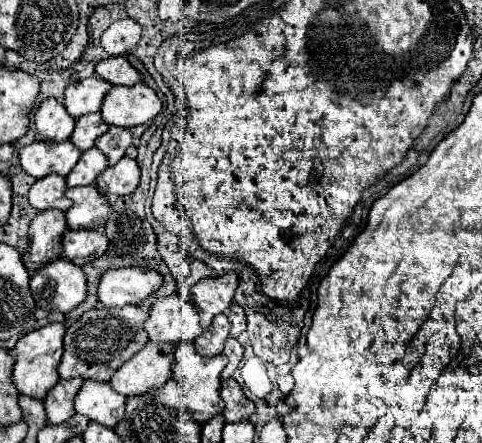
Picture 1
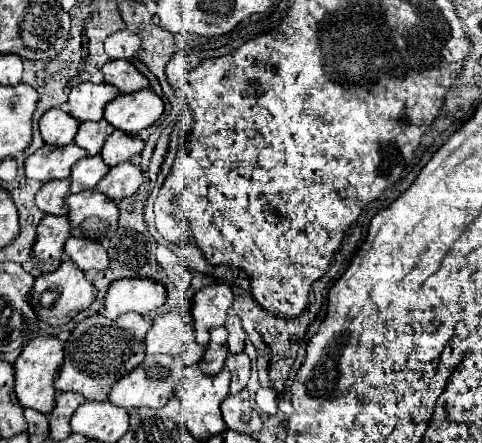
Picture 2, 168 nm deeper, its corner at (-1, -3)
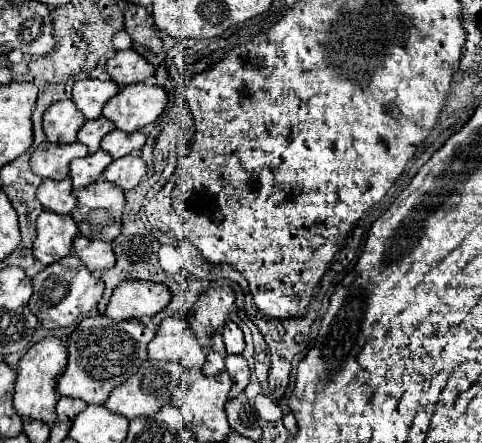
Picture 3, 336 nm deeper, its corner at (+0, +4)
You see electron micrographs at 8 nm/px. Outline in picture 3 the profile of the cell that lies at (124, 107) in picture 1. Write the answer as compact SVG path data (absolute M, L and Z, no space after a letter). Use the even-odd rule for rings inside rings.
M127 85L103 109L121 131L139 131L153 123L167 107L167 93L157 85Z

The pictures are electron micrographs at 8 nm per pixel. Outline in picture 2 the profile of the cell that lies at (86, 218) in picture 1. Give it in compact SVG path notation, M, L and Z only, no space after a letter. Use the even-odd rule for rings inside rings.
M96 190L66 196L70 208L70 228L76 238L102 240L114 236L118 228L118 204Z

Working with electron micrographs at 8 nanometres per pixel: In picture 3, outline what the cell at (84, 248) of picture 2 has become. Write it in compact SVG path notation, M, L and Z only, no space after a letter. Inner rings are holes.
M79 235L73 241L73 253L87 265L89 271L103 271L115 265L115 253L107 241L91 241Z

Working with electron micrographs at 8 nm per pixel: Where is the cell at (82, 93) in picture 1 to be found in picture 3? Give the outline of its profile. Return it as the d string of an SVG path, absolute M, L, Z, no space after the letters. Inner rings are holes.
M81 79L73 85L73 103L85 119L101 117L101 111L109 99L119 93L119 85L111 79Z

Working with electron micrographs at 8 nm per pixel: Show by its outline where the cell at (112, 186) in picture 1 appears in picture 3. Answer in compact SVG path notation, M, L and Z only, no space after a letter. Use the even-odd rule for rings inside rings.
M123 157L123 159L115 159L103 173L103 177L115 185L119 185L123 191L129 191L133 187L137 187L143 177L147 173L147 165L141 157Z

